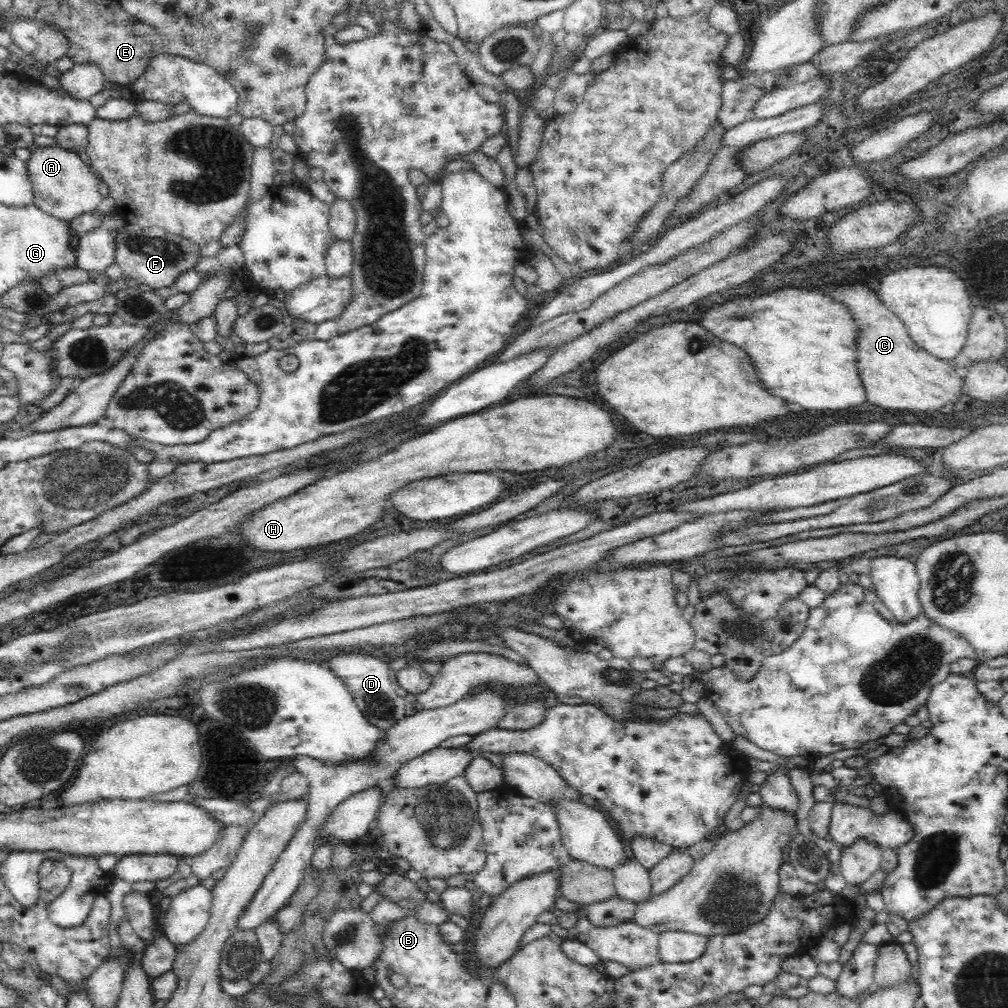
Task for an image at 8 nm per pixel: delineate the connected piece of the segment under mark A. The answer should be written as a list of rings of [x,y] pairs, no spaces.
[[[61,146],[38,147],[27,161],[27,171],[33,186],[33,202],[40,210],[62,221],[92,212],[103,199],[98,192],[97,173],[81,156]]]

